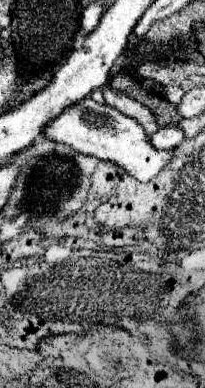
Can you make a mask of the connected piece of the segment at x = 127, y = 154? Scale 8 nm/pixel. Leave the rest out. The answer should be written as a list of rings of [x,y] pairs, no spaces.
[[[85,96],[77,104],[67,106],[55,120],[45,124],[43,136],[51,142],[67,144],[81,154],[89,154],[99,160],[113,162],[113,164],[125,168],[133,178],[137,178],[141,182],[149,182],[173,156],[173,152],[155,150],[149,144],[149,136],[145,134],[141,124],[137,124],[137,120],[121,114],[119,110],[115,110],[107,104],[99,104],[89,96]]]

